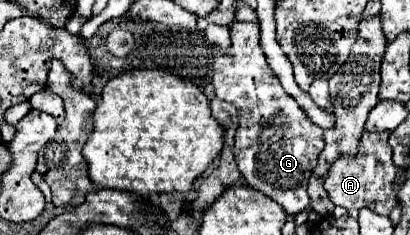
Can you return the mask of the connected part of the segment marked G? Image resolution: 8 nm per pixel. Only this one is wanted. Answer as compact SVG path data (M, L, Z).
M233 22L229 32L231 32L231 48L227 52L215 50L213 54L213 86L215 86L215 96L219 100L231 102L239 114L239 128L233 146L237 168L251 188L279 202L287 214L291 216L299 214L309 206L307 182L313 168L317 166L315 156L319 156L321 150L325 148L323 130L309 120L309 116L297 106L297 102L289 94L285 94L277 76L269 68L259 44L259 26L253 22Z

